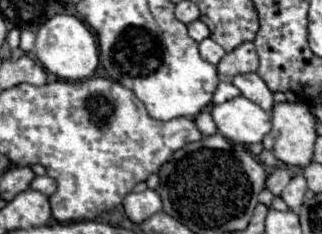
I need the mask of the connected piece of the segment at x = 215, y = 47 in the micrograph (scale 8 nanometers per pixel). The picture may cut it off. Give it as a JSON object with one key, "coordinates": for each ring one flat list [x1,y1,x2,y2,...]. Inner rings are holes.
{"coordinates":[[205,38,205,40,199,44,199,52,201,52,201,58,205,58,205,60,211,62,211,64,217,64,217,62,225,56,225,50,223,50,217,42,213,42,211,38]]}

